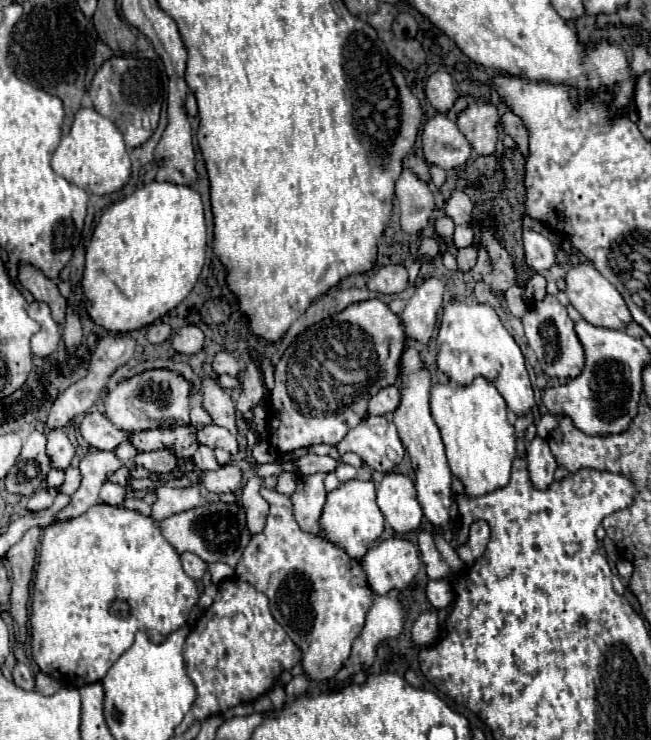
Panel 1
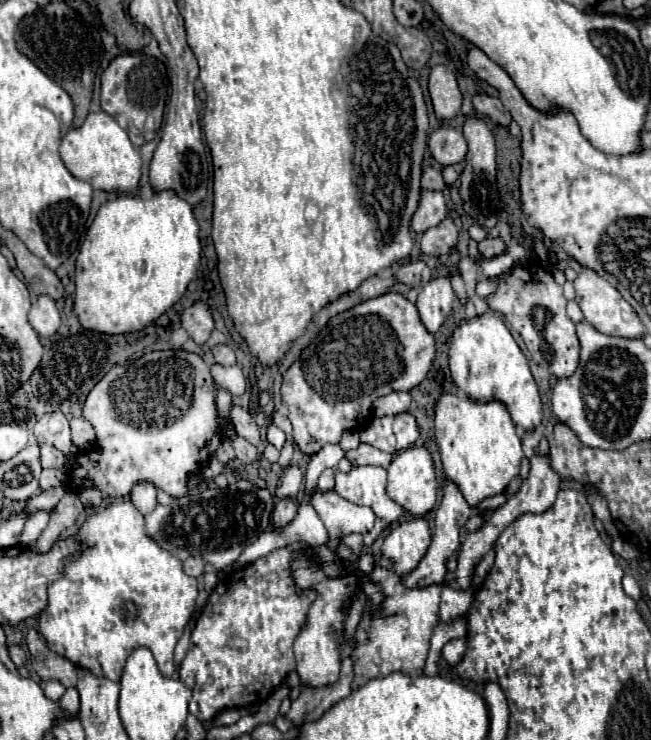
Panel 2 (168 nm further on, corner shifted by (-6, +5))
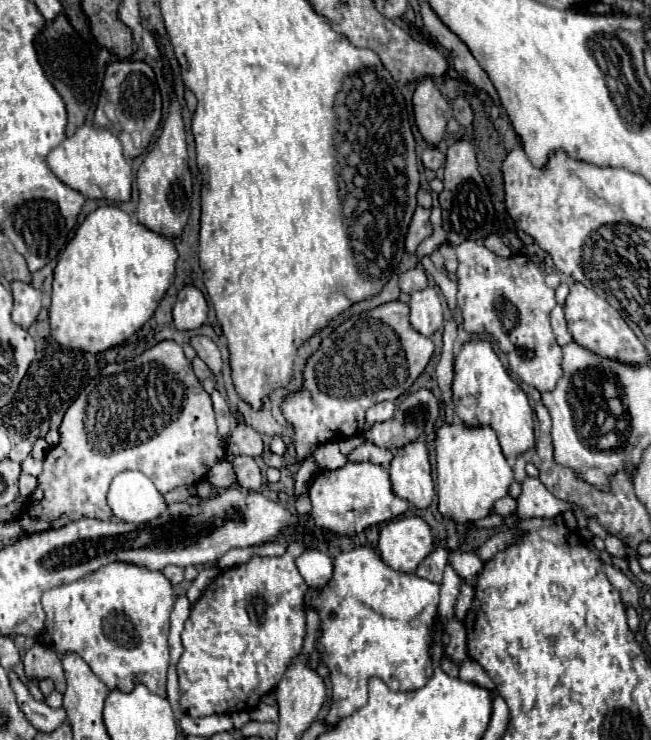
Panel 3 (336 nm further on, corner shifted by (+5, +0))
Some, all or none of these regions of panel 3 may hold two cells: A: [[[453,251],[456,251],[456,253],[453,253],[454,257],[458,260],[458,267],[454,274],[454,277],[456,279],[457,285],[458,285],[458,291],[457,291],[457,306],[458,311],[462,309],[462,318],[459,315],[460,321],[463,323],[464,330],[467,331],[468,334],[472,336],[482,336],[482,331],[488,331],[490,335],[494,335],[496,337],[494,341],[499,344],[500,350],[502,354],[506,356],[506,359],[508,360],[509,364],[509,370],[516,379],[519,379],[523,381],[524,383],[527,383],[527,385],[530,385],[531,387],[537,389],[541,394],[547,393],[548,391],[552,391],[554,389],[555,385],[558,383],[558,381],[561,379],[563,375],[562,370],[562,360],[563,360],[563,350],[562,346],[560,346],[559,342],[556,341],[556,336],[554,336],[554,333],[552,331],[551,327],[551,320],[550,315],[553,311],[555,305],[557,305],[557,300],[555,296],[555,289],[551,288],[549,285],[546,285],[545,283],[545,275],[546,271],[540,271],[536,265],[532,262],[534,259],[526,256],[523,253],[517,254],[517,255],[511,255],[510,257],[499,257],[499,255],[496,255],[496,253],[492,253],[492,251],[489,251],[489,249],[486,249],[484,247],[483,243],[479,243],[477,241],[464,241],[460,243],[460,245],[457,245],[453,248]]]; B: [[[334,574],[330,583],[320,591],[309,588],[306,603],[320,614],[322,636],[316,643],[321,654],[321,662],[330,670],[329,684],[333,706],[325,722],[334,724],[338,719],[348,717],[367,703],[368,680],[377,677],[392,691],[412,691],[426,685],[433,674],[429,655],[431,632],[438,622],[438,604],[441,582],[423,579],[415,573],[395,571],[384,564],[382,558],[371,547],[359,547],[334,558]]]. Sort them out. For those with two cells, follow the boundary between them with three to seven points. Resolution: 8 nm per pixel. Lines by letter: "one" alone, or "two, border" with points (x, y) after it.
A: one
B: one

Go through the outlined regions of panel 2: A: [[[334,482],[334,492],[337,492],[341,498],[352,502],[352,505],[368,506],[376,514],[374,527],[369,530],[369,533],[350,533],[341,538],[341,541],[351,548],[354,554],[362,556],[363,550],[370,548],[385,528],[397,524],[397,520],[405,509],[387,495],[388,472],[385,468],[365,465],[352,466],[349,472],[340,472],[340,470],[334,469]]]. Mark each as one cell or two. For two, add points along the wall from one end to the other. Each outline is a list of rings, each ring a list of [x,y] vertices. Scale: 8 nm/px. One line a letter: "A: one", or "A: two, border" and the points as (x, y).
A: one

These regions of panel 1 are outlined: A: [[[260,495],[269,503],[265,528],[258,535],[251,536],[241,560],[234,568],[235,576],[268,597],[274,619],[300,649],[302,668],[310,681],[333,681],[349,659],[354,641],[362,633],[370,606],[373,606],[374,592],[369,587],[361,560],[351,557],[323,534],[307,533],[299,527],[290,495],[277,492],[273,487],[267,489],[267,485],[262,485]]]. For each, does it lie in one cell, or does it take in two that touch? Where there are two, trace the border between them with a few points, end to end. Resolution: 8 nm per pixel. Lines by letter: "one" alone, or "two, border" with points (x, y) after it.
A: one

